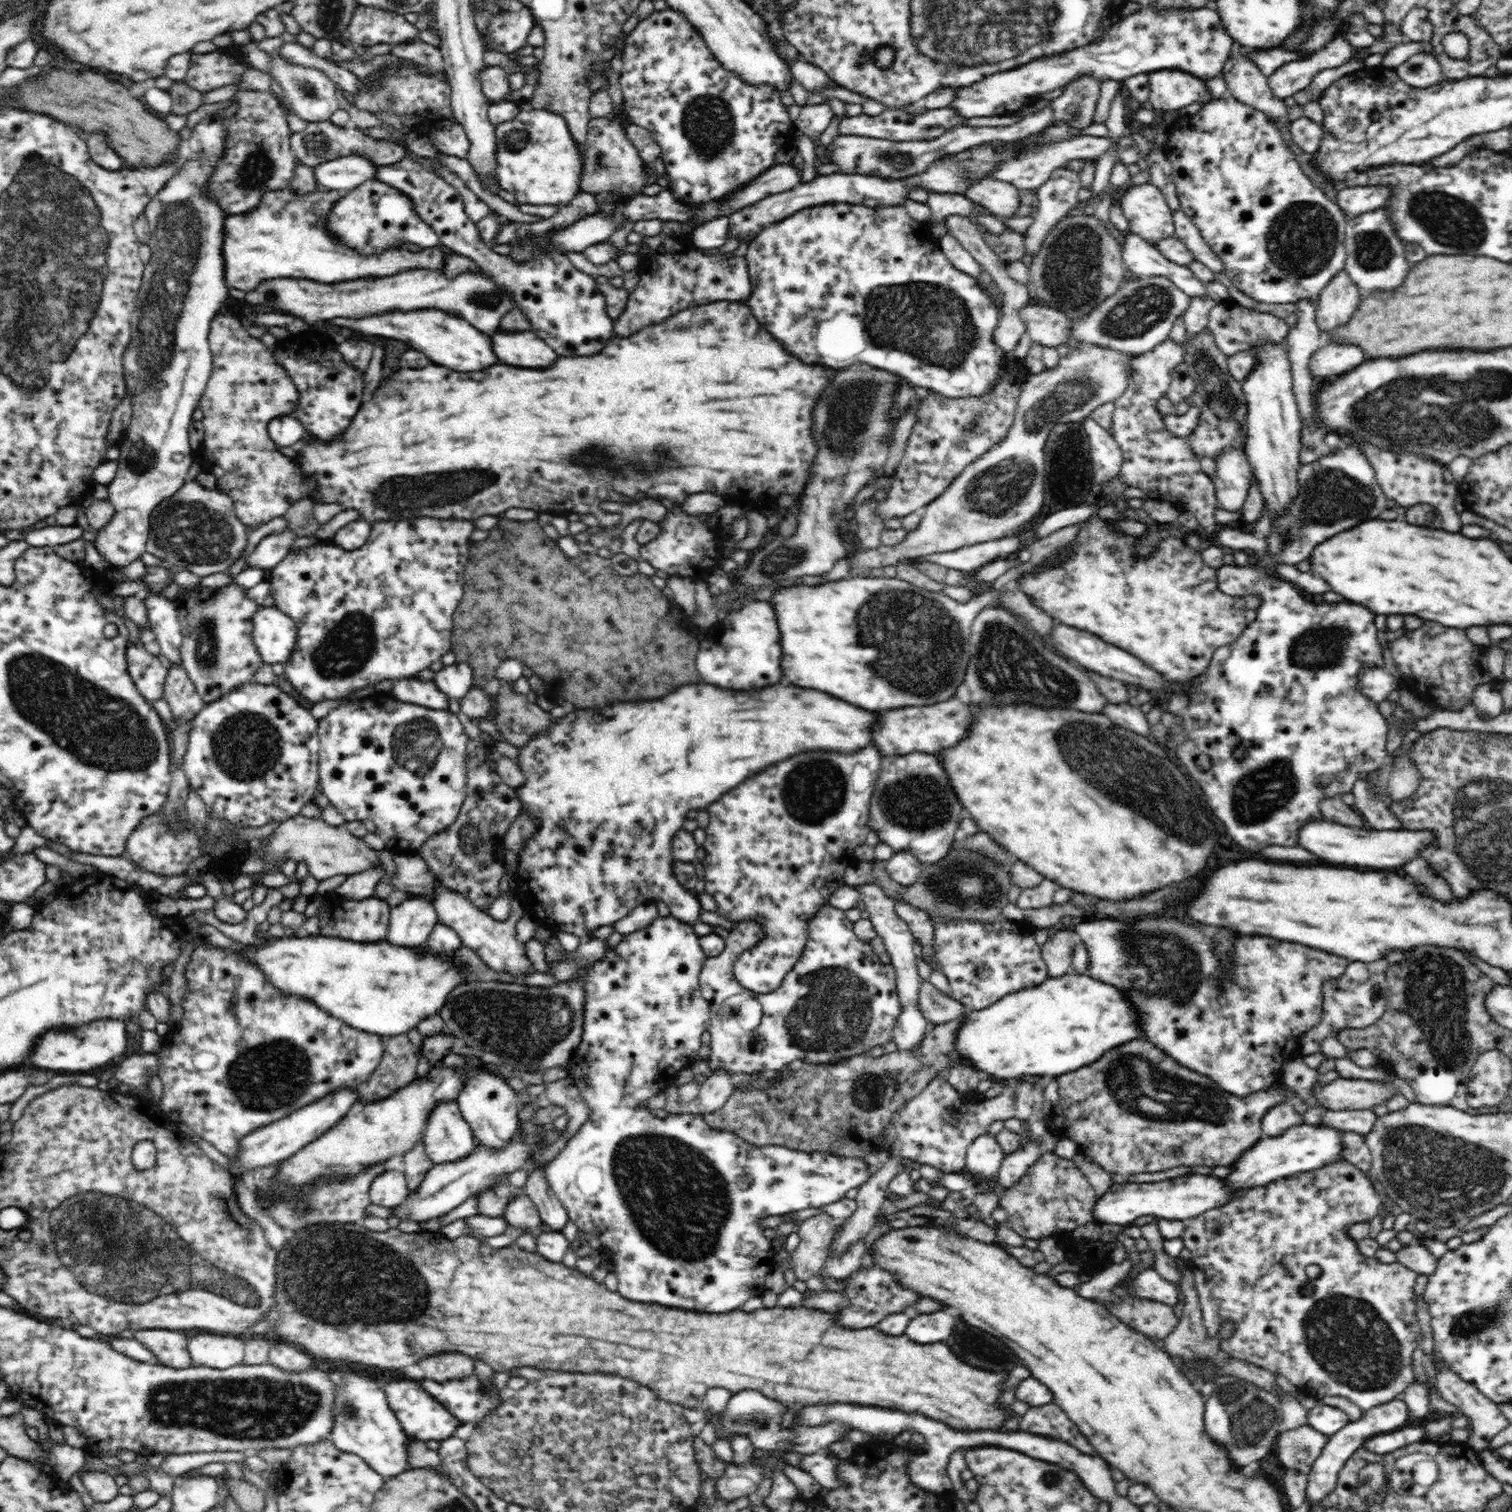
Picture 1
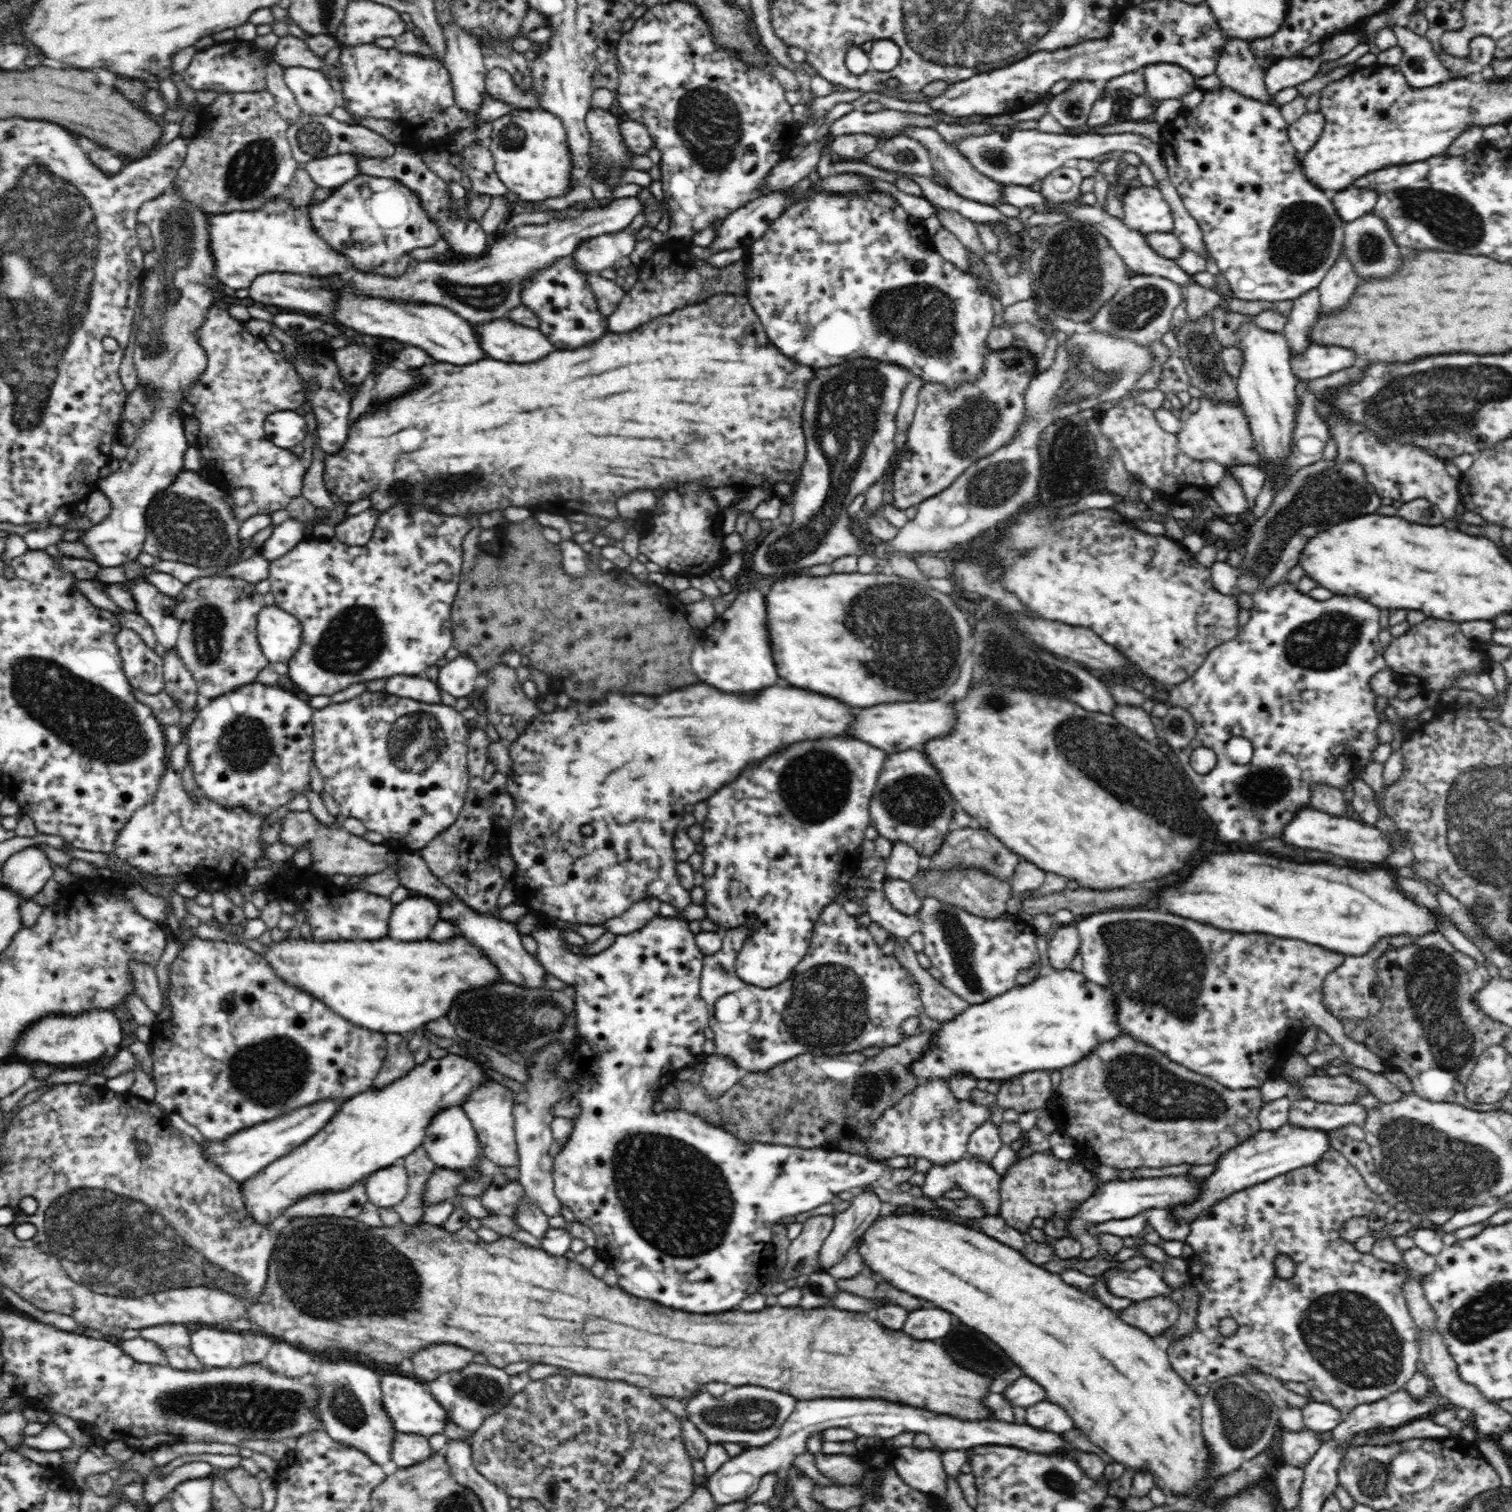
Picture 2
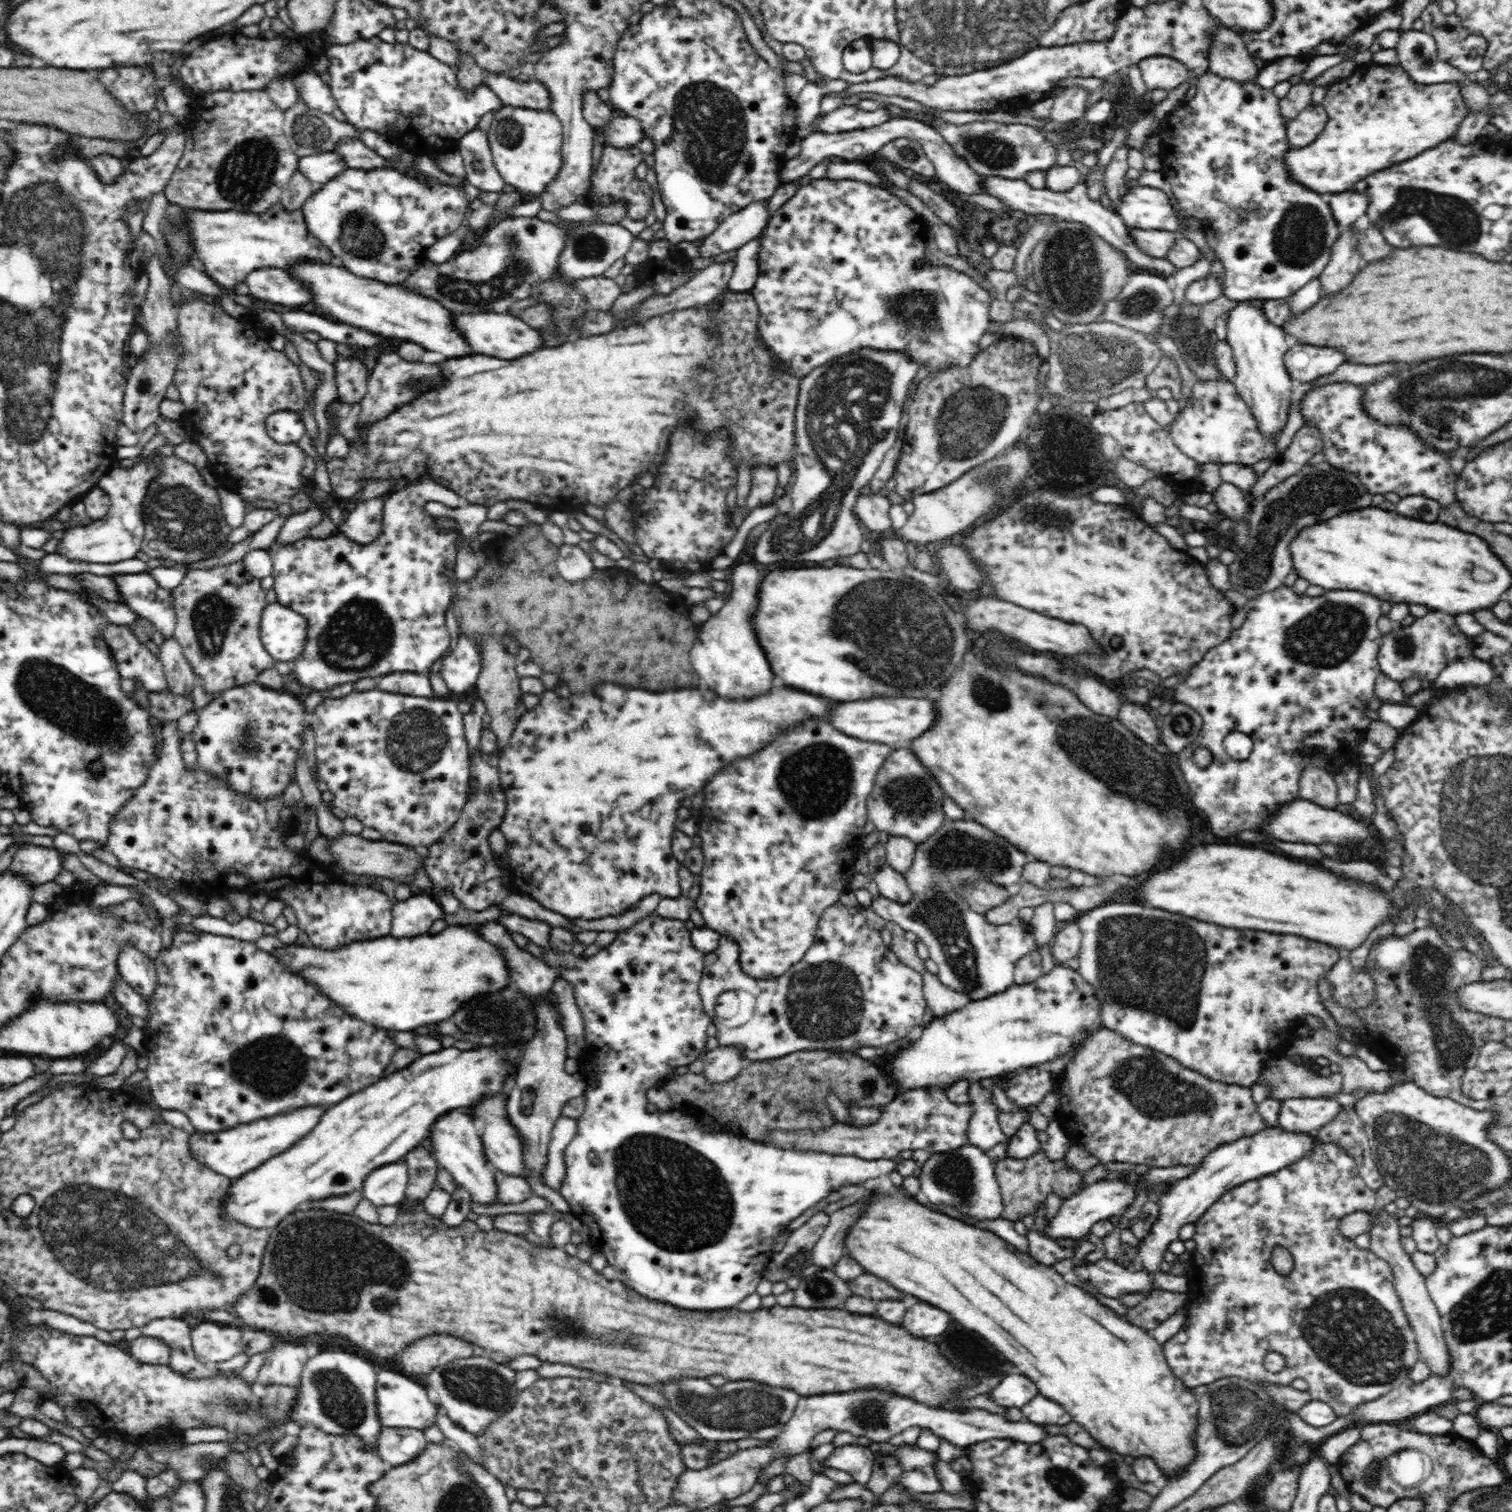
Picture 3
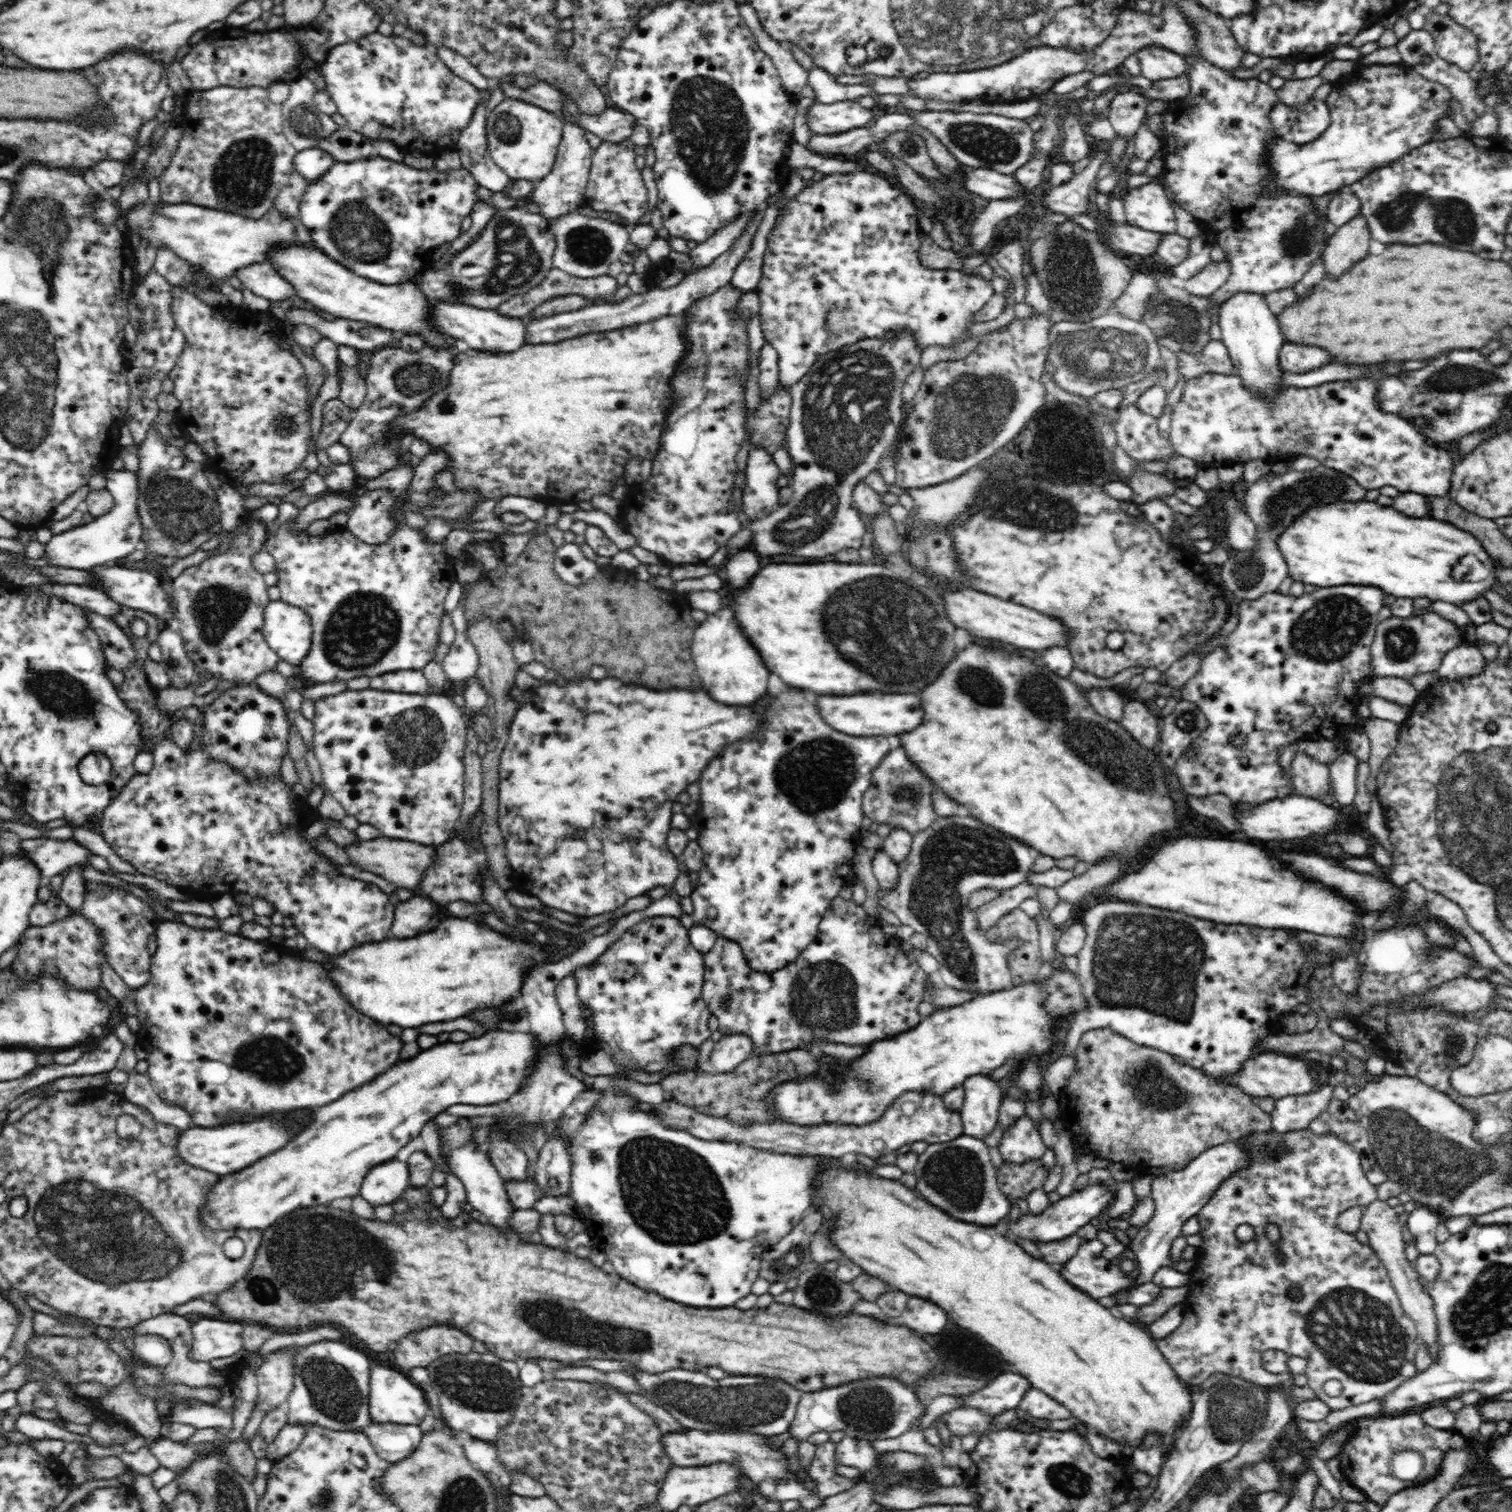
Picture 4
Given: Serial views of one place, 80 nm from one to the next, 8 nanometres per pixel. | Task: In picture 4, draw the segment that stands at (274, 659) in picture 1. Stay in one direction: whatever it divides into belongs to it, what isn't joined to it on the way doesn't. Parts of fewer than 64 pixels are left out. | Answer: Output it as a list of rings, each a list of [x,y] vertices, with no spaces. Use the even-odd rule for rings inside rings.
[[[270,601],[263,614],[263,635],[270,649],[282,662],[299,665],[304,661],[312,640],[311,618],[299,606]]]

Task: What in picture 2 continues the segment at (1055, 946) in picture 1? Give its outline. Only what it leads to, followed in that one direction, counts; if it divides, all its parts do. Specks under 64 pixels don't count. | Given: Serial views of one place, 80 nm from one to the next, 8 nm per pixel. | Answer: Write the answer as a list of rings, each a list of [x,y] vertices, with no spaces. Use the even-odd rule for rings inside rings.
[[[1058,926],[1058,930],[1048,942],[1048,956],[1053,970],[1070,969],[1070,962],[1079,952],[1081,940],[1076,926]]]

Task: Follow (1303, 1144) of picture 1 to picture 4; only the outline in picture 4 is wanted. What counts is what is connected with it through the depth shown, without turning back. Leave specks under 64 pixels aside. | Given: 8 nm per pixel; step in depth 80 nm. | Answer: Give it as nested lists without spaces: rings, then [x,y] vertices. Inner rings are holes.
[[[1230,1141],[1214,1146],[1193,1159],[1184,1169],[1174,1171],[1162,1177],[1155,1178],[1151,1184],[1152,1199],[1155,1203],[1155,1212],[1148,1224],[1139,1229],[1136,1236],[1129,1240],[1127,1251],[1135,1259],[1140,1273],[1134,1276],[1132,1286],[1118,1290],[1103,1302],[1109,1307],[1111,1304],[1126,1302],[1127,1294],[1132,1288],[1151,1282],[1154,1274],[1166,1266],[1170,1257],[1172,1241],[1182,1236],[1181,1228],[1184,1222],[1192,1216],[1197,1216],[1204,1206],[1212,1199],[1221,1183],[1236,1175],[1239,1171],[1249,1166],[1247,1146],[1243,1149],[1241,1142]]]

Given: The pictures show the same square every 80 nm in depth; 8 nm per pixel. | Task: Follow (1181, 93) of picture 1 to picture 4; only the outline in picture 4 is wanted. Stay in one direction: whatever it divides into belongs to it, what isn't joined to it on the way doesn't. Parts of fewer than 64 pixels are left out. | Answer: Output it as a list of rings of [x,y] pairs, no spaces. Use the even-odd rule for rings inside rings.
[[[1146,46],[1137,57],[1142,76],[1148,80],[1176,78],[1186,72],[1186,59],[1161,46]]]

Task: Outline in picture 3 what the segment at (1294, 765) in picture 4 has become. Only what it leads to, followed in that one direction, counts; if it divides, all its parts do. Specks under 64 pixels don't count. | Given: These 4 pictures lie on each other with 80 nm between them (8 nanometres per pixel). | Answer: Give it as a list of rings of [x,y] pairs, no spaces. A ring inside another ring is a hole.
[[[1306,766],[1300,774],[1300,797],[1312,801],[1328,810],[1338,808],[1338,792],[1332,773],[1317,766]]]

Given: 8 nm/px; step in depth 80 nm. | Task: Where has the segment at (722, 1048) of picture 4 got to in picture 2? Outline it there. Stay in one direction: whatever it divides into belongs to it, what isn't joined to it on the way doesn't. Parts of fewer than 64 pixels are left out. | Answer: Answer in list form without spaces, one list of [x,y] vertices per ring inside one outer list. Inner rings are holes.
[[[713,1053],[706,1055],[704,1060],[705,1068],[700,1083],[708,1096],[718,1098],[740,1080],[740,1070],[729,1058]]]

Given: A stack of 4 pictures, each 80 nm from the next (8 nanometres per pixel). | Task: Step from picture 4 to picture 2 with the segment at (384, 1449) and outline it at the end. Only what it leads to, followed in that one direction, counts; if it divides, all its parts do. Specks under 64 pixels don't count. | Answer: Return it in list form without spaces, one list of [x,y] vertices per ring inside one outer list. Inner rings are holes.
[[[396,1432],[392,1442],[392,1461],[398,1467],[414,1466],[418,1462],[424,1462],[432,1456],[432,1448],[428,1444],[428,1438],[421,1434],[404,1434]]]

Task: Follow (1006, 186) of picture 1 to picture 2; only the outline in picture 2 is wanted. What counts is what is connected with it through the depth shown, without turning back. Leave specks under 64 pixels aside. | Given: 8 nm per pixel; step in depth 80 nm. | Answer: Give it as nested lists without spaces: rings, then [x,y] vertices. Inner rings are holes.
[[[908,126],[908,128],[902,128],[898,136],[910,137],[928,148],[934,171],[936,174],[943,176],[948,185],[948,189],[954,190],[954,192],[960,194],[960,196],[967,200],[980,202],[984,205],[994,207],[997,203],[1007,204],[1007,201],[1003,198],[1003,189],[1005,186],[978,172],[972,166],[972,163],[956,147],[945,143],[944,139],[940,137],[940,134],[934,128]]]

